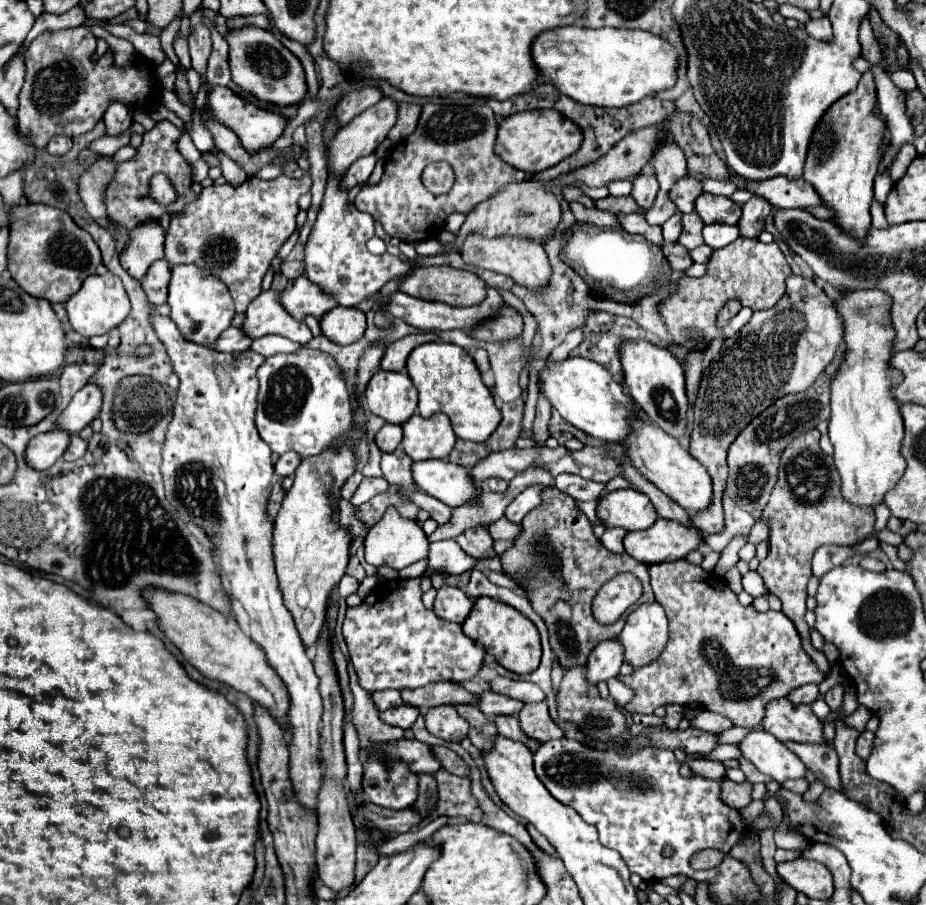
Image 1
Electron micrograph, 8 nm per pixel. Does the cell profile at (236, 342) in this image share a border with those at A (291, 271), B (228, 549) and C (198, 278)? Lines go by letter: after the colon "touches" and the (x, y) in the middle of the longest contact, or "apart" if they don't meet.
A: apart
B: touches (231, 352)
C: touches (220, 335)

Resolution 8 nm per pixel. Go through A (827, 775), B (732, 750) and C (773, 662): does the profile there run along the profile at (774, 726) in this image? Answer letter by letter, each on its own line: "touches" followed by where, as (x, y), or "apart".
A: touches (805, 743)
B: apart
C: touches (766, 708)

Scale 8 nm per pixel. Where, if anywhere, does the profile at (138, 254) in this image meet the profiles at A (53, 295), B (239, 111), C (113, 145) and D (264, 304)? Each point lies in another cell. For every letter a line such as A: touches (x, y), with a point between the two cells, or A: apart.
A: apart
B: apart
C: apart
D: apart

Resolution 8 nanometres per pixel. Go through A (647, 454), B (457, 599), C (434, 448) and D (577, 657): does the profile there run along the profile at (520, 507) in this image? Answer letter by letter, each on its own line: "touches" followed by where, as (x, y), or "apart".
A: apart
B: apart
C: apart
D: touches (537, 505)

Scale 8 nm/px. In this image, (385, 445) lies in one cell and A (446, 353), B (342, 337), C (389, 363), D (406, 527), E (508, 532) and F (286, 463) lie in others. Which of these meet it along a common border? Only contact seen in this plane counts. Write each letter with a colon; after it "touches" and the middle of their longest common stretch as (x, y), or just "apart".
A: apart
B: apart
C: apart
D: apart
E: apart
F: apart

